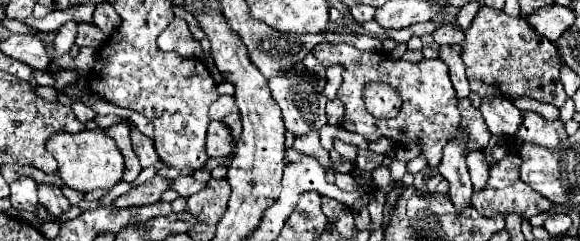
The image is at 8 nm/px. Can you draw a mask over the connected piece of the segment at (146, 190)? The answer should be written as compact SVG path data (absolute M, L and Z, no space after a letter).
M153 176L149 182L131 188L127 194L119 196L113 202L113 208L129 208L129 206L145 206L153 204L161 198L161 194L169 188L169 180L161 176Z

